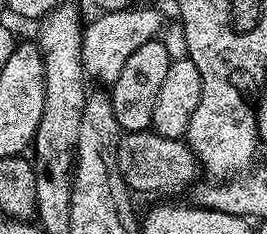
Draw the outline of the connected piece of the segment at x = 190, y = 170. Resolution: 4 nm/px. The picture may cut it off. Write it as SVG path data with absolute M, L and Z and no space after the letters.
M144 131L122 134L119 143L119 170L127 188L136 194L163 193L166 189L194 186L200 176L201 166L195 160L195 152L186 140L163 137L154 131Z

